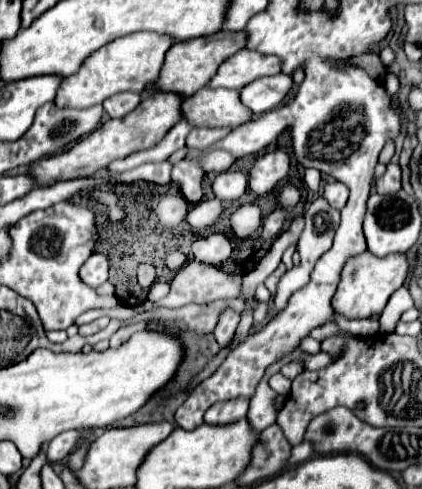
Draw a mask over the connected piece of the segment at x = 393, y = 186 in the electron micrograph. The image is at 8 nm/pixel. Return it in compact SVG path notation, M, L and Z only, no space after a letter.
M388 163L386 173L376 179L376 191L378 193L396 193L400 189L400 165Z

